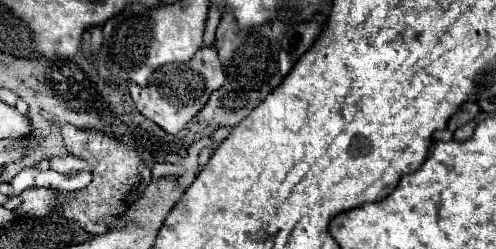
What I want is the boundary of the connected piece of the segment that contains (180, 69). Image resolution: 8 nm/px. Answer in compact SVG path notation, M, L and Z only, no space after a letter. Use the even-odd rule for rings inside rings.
M201 47L195 57L187 63L167 63L159 69L155 69L147 81L145 87L129 81L129 93L135 101L135 107L141 115L157 123L167 133L175 135L179 133L189 121L195 119L199 109L205 107L209 95L219 89L225 81L225 73L221 69L221 63L217 59L217 51L211 47Z

